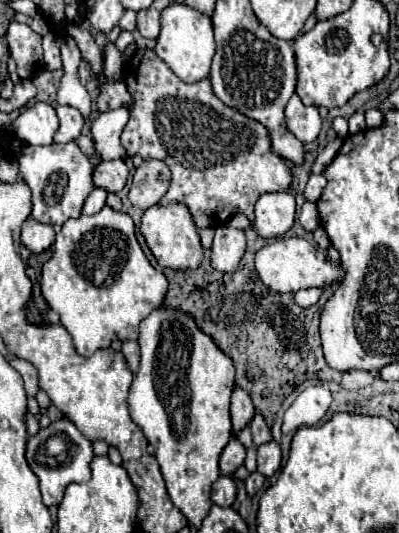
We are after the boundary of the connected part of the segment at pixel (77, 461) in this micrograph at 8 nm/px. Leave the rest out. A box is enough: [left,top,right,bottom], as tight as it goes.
[27,418,93,506]

